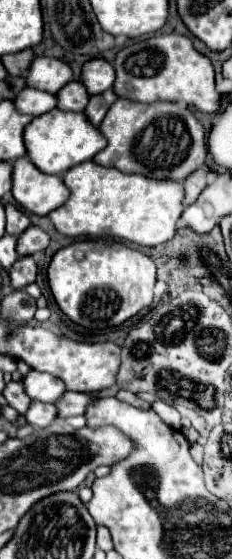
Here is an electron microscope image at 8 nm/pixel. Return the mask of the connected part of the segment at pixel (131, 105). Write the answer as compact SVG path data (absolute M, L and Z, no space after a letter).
M118 99L106 113L104 121L100 123L100 133L108 141L108 145L94 157L94 161L102 167L114 167L124 173L140 173L148 179L172 179L182 183L190 173L200 169L206 159L206 133L202 123L190 113L184 105L174 103L154 103L154 105L142 105L136 101Z

